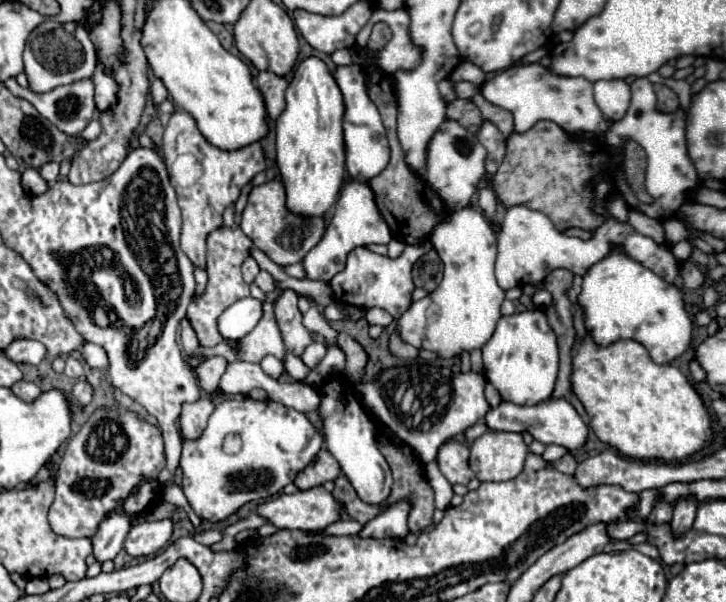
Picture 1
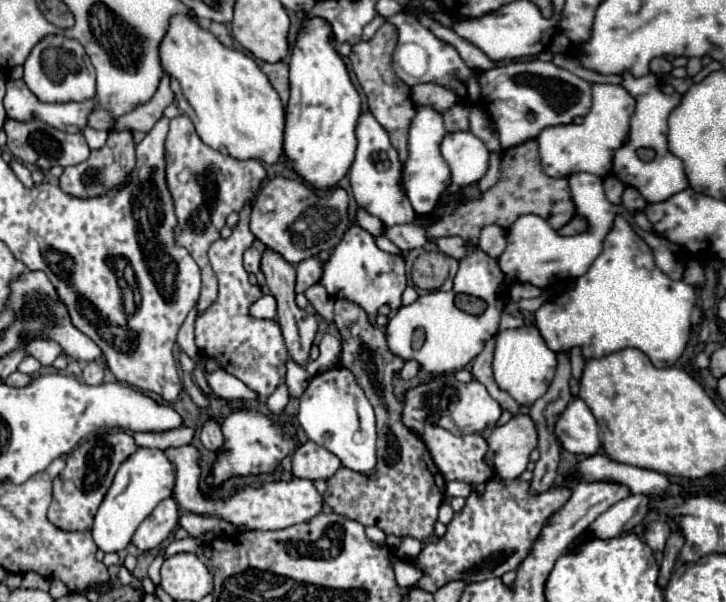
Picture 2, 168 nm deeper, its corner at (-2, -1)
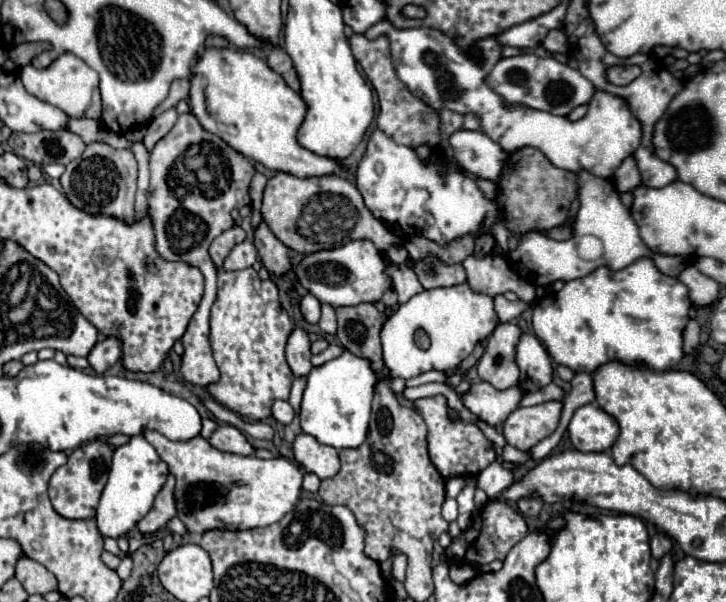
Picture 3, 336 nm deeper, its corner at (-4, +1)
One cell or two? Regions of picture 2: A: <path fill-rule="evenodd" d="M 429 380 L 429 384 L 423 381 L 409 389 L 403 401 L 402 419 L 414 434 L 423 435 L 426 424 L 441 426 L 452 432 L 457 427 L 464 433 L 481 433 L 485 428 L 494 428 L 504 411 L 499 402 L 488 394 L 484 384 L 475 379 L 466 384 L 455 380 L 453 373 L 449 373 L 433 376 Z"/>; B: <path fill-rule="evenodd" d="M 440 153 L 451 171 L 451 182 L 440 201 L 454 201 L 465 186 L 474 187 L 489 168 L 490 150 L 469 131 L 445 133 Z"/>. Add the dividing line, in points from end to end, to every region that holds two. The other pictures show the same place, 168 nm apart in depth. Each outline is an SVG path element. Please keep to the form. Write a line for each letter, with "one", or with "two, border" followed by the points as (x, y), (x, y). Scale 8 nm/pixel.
A: one
B: one

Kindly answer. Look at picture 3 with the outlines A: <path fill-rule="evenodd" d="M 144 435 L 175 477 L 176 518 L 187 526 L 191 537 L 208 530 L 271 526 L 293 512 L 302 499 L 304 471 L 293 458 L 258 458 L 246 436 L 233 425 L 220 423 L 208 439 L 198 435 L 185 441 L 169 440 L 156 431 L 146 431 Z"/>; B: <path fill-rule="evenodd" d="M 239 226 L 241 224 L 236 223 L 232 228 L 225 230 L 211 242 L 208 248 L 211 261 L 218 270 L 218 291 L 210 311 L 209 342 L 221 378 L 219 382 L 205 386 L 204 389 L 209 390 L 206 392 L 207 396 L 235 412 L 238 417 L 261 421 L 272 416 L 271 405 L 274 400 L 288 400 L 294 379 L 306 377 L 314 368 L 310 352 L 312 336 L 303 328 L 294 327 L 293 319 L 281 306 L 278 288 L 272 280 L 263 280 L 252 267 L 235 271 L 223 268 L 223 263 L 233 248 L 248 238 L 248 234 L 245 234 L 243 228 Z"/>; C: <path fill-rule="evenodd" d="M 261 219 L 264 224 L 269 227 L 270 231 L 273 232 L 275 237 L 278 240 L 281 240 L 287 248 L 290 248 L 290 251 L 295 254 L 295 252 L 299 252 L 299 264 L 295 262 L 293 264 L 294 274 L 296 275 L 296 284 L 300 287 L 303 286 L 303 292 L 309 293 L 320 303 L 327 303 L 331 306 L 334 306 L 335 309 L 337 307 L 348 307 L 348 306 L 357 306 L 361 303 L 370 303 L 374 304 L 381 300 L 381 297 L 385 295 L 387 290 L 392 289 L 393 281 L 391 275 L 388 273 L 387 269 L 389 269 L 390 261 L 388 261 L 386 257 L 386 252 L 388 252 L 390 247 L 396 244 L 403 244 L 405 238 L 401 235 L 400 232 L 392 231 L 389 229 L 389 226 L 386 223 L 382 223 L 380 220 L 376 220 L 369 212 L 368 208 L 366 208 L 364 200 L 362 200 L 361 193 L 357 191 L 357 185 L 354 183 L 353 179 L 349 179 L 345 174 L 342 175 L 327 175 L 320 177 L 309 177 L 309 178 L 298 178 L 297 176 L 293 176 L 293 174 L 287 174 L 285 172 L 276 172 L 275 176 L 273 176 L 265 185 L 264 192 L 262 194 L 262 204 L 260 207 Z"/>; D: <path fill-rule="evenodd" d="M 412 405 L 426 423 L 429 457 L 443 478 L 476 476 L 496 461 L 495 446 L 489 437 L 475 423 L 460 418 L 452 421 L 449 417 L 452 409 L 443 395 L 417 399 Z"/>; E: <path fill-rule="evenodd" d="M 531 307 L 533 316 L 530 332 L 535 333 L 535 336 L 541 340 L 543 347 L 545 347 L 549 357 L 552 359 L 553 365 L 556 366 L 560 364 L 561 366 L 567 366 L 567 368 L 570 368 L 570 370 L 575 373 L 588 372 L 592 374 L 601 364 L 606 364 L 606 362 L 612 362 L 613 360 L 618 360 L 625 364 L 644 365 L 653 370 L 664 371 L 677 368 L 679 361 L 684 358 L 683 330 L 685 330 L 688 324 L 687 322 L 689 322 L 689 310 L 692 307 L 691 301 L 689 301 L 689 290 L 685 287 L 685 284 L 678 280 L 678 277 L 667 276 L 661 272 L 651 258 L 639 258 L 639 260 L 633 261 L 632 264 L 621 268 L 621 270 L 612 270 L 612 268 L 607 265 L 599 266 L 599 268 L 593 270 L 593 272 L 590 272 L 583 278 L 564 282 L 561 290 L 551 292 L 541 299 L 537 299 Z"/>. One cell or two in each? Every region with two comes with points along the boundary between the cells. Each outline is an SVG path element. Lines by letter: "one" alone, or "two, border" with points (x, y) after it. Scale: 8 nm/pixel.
A: two, border (208, 439), (212, 445), (222, 451), (239, 455), (253, 455)
B: two, border (293, 326), (285, 341), (284, 354), (290, 370), (296, 376)
C: two, border (384, 254), (369, 239), (360, 238), (352, 239), (337, 247), (305, 254), (301, 257)
D: one
E: one

